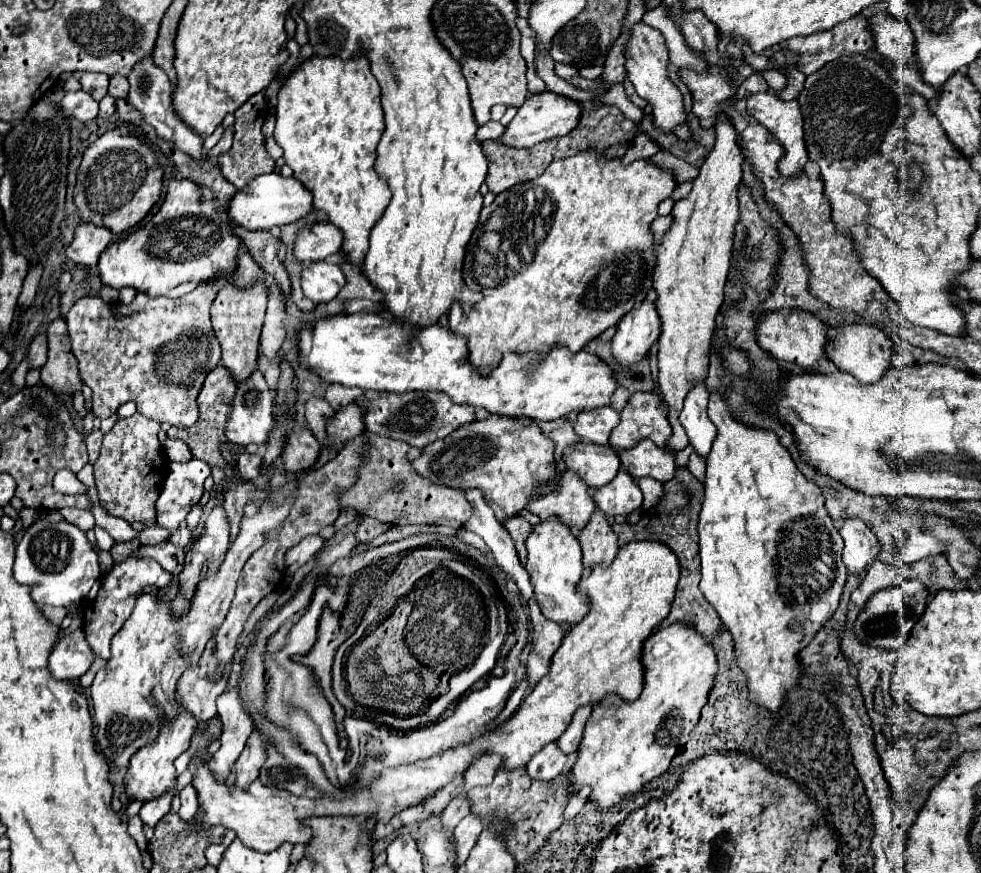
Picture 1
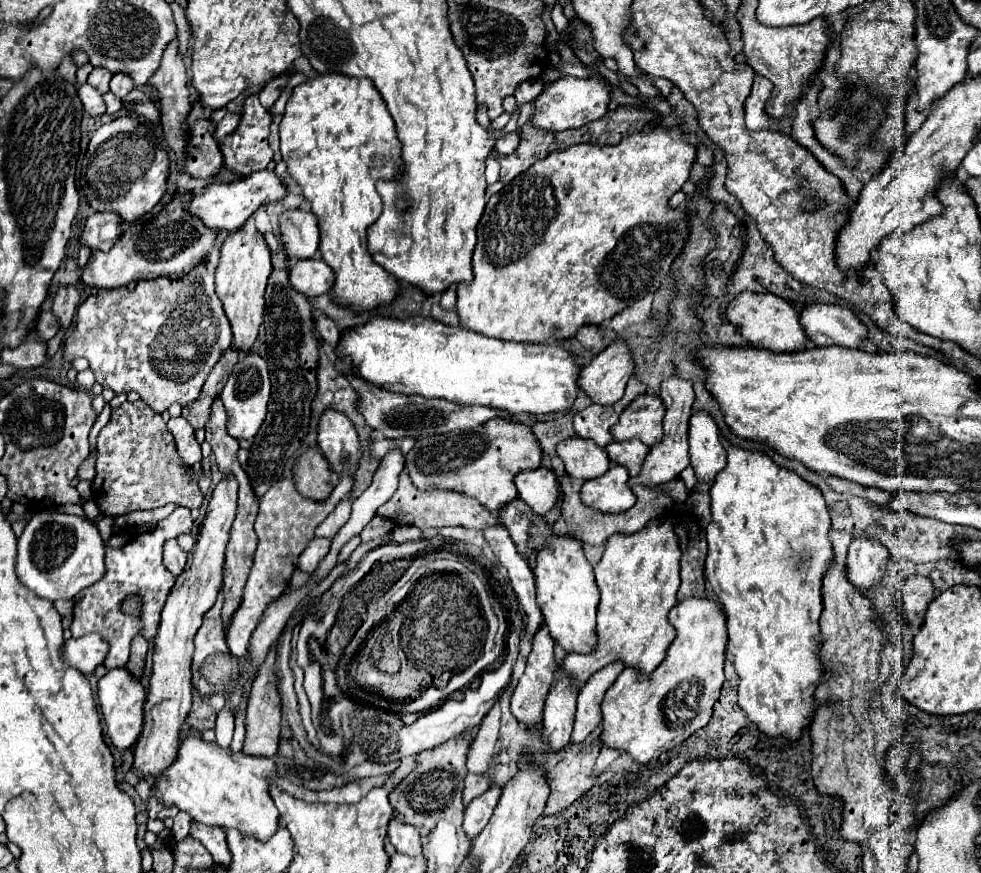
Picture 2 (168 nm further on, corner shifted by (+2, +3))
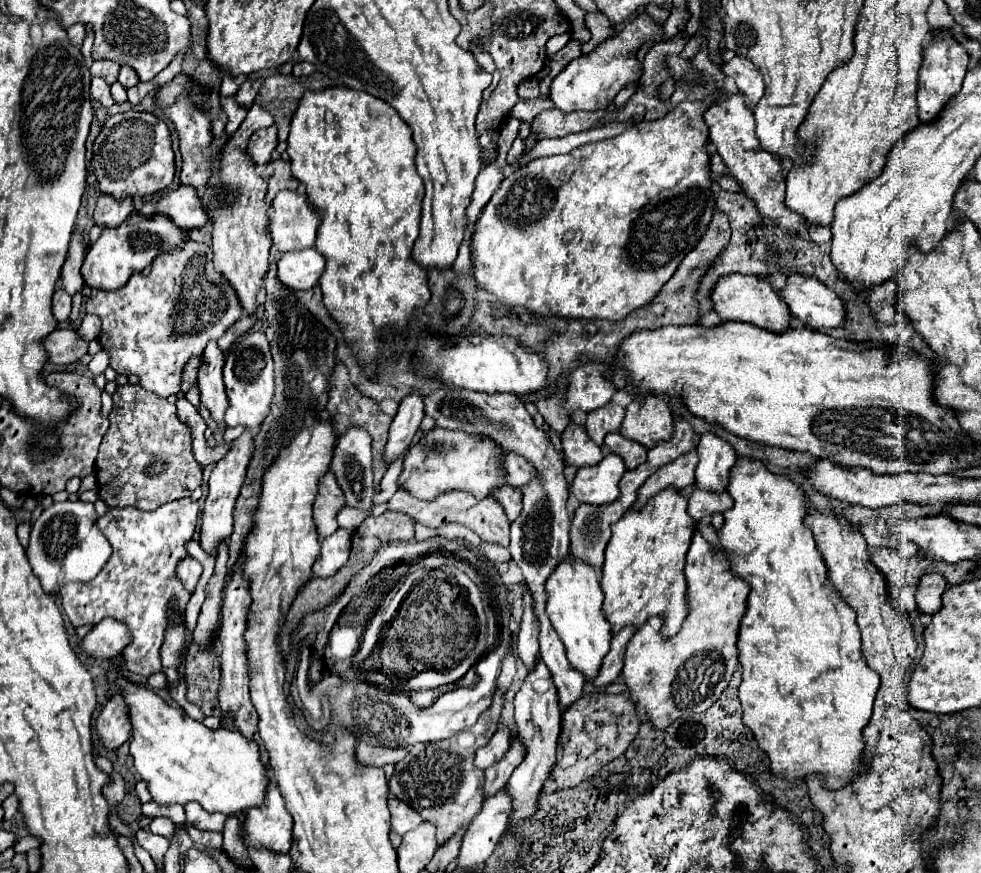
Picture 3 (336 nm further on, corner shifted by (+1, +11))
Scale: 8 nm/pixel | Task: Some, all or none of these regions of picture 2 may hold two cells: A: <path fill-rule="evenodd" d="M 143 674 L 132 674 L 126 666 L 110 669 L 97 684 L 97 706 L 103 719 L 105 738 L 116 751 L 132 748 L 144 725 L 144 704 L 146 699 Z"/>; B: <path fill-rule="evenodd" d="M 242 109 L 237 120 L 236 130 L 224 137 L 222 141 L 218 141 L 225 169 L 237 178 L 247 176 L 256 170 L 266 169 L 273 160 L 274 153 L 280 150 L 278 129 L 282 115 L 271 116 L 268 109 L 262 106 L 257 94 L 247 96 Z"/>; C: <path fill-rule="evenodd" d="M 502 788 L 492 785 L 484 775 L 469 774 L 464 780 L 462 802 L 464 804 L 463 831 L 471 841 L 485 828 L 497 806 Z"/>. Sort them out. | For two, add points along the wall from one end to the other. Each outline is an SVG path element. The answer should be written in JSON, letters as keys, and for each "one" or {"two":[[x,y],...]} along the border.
{"A":"one","B":{"two":[[272,116],[268,142],[269,147],[274,152]]},"C":{"two":[[491,784],[478,795],[465,807]]}}

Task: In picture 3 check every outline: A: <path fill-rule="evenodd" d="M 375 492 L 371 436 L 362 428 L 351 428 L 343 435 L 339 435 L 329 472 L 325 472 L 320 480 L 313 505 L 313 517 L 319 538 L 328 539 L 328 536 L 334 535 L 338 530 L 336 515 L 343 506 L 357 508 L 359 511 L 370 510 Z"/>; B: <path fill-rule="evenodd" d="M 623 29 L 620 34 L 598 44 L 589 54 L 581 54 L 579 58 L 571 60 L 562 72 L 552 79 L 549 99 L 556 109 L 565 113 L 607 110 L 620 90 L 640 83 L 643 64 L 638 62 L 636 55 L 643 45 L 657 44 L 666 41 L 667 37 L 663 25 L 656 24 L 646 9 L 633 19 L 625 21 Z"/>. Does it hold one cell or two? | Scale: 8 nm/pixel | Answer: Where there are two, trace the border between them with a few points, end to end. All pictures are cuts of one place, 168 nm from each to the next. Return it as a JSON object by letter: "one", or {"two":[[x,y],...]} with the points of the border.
{"A":{"two":[[329,471],[335,477],[346,504]]},"B":"one"}

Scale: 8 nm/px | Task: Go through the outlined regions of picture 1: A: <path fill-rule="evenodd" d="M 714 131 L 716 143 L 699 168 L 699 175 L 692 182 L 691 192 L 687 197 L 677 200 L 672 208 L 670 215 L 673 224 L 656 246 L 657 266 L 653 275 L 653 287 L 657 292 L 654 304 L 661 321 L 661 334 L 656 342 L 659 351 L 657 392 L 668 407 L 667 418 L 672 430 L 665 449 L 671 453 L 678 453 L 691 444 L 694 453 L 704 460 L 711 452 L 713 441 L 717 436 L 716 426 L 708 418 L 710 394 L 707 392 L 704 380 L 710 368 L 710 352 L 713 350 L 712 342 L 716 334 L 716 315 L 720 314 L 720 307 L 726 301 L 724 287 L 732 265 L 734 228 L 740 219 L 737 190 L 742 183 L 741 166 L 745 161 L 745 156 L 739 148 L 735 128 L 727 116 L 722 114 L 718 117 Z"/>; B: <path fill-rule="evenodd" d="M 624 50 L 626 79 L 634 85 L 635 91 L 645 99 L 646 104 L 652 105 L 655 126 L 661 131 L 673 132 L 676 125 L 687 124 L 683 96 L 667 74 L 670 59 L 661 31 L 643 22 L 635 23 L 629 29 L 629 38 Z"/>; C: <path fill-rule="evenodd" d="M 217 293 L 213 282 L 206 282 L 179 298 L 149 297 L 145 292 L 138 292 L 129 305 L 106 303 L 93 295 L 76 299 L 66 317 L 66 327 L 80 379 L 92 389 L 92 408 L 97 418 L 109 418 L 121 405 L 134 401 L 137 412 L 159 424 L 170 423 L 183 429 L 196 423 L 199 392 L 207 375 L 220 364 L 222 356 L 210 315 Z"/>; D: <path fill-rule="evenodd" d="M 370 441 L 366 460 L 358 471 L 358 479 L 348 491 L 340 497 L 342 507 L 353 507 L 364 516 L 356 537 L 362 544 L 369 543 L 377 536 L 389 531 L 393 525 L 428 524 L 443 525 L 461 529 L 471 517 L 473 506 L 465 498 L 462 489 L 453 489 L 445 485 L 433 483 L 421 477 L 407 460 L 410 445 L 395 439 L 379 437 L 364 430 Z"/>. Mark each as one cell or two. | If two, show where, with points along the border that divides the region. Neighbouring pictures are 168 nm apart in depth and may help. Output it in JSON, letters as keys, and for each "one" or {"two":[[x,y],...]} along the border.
{"A":{"two":[[703,382],[696,381],[691,386],[678,415],[678,421],[690,443]]},"B":"one","C":"one","D":{"two":[[364,517],[373,516],[381,522],[391,525]]}}

